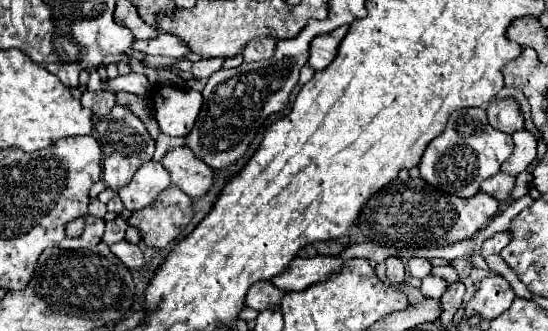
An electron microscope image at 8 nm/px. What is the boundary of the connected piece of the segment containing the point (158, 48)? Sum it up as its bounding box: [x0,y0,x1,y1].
[133,32,189,58]

